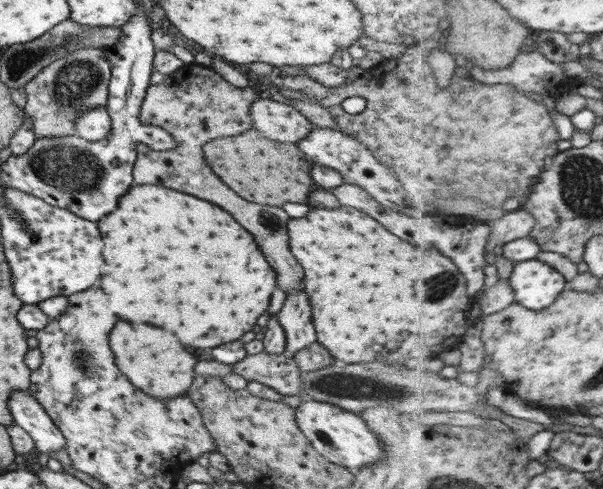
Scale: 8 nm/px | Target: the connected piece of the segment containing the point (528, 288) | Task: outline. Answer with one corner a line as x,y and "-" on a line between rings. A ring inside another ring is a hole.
542,260
518,262
515,265
515,274
511,275
511,286
516,293
516,300
530,310
547,310
561,298
561,293
569,287
569,281
557,268

